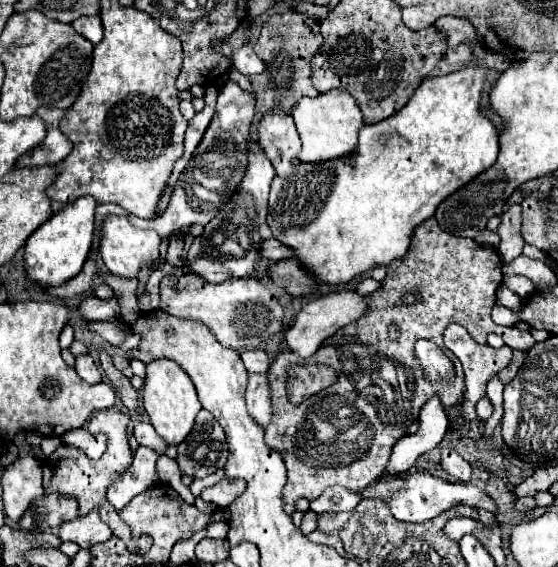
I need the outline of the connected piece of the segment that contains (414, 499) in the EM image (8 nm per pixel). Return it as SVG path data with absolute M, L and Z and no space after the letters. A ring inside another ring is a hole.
M409 473L409 475L399 475L393 481L385 481L385 483L373 483L363 491L363 497L381 497L389 503L391 513L395 519L399 521L409 521L409 523L423 523L429 521L437 515L441 515L443 511L455 507L455 505L471 505L471 507L479 507L485 509L493 515L499 513L499 507L495 505L495 501L483 493L481 489L467 485L467 483L447 483L443 479L437 479L429 473Z

